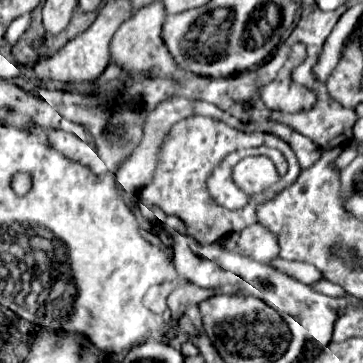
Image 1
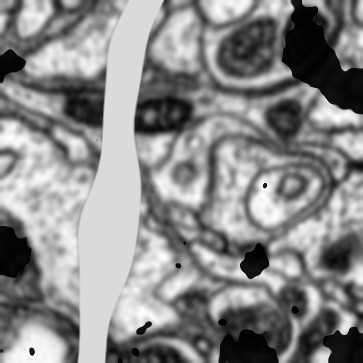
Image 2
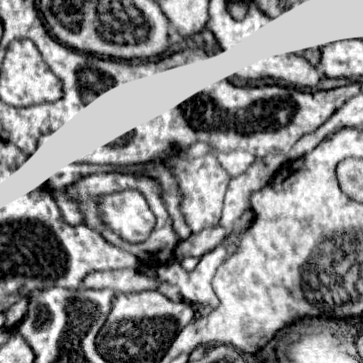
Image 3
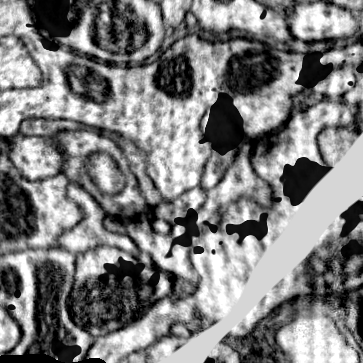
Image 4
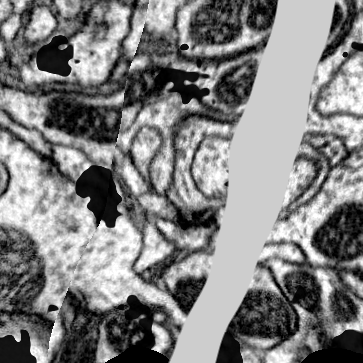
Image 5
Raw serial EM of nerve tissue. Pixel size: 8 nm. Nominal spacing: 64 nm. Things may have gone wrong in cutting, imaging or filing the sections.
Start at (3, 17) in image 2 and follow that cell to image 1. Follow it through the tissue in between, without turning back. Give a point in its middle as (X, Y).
(16, 29)

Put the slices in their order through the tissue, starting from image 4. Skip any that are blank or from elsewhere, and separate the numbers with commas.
4, 3, 5, 2, 1

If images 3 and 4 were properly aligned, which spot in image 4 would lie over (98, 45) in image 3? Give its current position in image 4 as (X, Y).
(96, 53)

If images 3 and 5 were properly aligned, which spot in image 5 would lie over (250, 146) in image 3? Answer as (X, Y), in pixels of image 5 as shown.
(95, 148)

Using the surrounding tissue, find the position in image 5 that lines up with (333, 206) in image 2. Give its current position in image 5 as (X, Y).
(330, 189)

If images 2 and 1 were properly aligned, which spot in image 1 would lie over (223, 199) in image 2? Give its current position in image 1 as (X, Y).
(180, 181)

